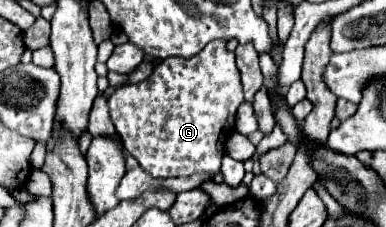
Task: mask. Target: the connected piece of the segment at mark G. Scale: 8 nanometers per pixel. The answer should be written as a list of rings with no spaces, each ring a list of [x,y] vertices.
[[[215,40],[193,58],[171,58],[155,66],[153,74],[139,84],[117,88],[109,96],[111,120],[123,138],[127,154],[137,158],[139,166],[153,178],[177,178],[197,172],[219,172],[225,142],[235,130],[235,112],[243,98],[241,76],[235,66],[235,54],[225,48],[225,40]]]

